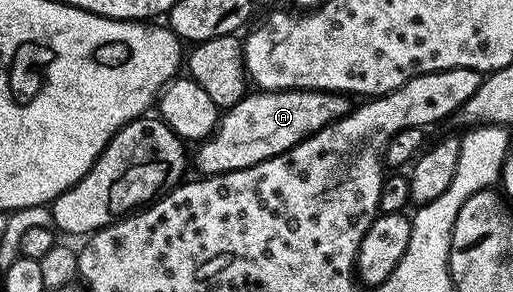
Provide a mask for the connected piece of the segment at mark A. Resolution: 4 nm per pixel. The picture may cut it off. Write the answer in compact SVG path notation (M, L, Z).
M287 89L285 91L254 91L240 99L221 114L218 128L197 146L199 174L213 175L216 173L231 173L237 169L247 169L256 163L264 163L281 153L287 153L296 147L305 137L311 137L326 125L339 121L352 108L349 96L341 93L323 93L321 91L303 91Z

